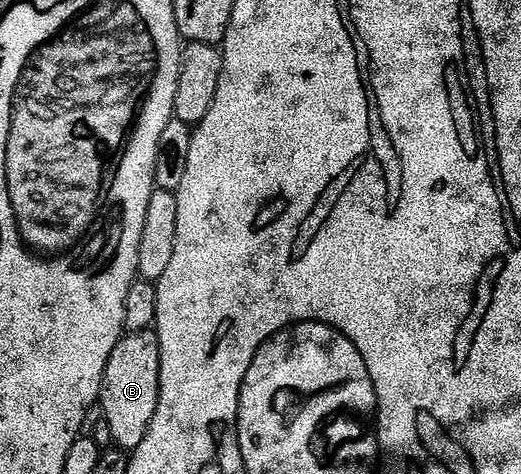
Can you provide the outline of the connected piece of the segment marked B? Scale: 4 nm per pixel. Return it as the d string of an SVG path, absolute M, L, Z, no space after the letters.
M145 333L122 336L115 351L111 351L111 359L107 359L99 398L99 410L105 416L109 437L117 444L114 446L118 450L132 451L139 447L139 443L143 443L143 435L147 435L160 398L161 352L156 336Z

